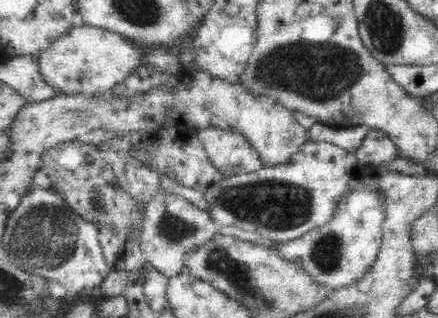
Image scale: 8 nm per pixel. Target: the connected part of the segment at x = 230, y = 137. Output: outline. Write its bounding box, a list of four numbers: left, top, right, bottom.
[197,127,263,176]

